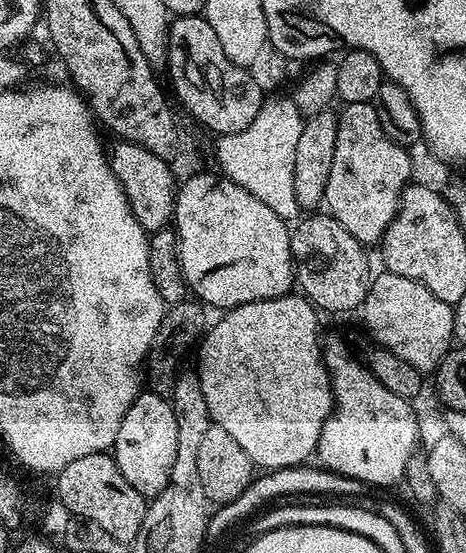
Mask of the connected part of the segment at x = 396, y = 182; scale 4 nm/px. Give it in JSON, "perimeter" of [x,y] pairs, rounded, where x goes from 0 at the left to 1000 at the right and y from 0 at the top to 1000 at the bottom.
{"perimeter":[[[742,186],[730,197],[719,291],[710,291],[710,320],[702,320],[695,373],[704,387],[727,400],[745,421],[753,421],[753,429],[779,443],[809,443],[852,391],[861,349],[880,329],[886,295],[878,289],[880,275],[822,241],[822,226],[800,186]]]}

